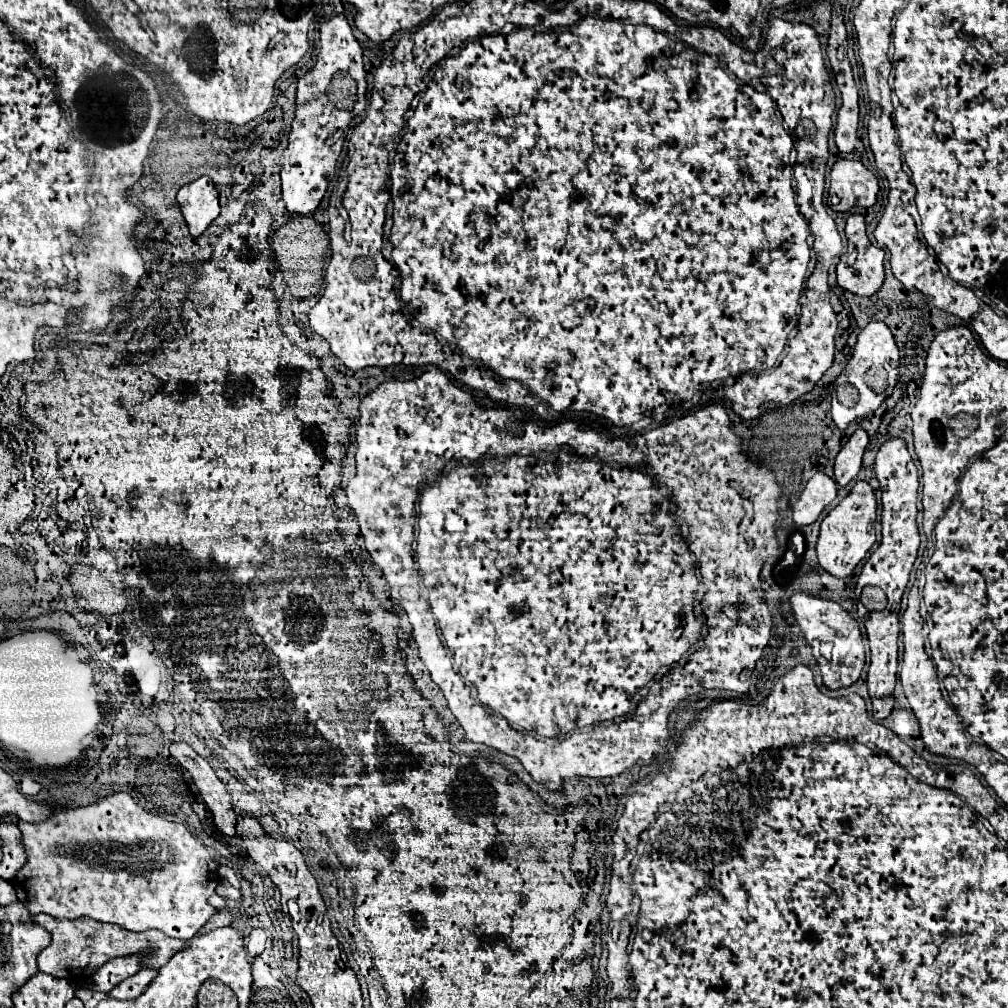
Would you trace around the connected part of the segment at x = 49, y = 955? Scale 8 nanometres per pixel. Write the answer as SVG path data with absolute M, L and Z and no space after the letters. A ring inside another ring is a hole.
M41 913L41 915L35 915L35 923L45 927L53 935L51 945L45 951L41 951L37 957L39 971L55 975L59 979L67 979L77 985L87 983L81 979L89 979L89 975L93 975L103 963L107 963L107 959L115 959L119 955L143 953L143 969L161 969L171 959L171 955L175 955L175 953L179 953L179 949L187 947L185 941L167 937L161 931L133 933L123 927L115 927L111 923L99 923L89 917L69 921L69 919L55 919L51 915ZM147 947L155 947L155 951L151 951L151 955L147 955Z

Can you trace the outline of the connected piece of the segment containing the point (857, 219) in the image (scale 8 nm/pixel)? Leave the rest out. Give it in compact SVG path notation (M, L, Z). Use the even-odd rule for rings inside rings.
M851 215L845 227L847 253L837 265L837 283L855 295L873 295L879 291L883 273L883 249L873 247L865 233L863 215Z

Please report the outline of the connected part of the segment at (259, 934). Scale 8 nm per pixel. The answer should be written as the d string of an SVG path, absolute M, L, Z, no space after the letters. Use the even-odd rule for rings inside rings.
M253 929L253 931L251 931L249 943L247 943L247 951L249 951L251 957L257 957L257 955L263 953L263 949L265 949L265 939L267 939L267 935L265 935L263 929Z

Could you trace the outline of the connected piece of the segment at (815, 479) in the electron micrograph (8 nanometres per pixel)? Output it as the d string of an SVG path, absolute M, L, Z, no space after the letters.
M823 473L813 475L793 507L793 521L799 527L815 523L823 513L823 509L835 499L835 495L837 495L837 485L831 477Z

